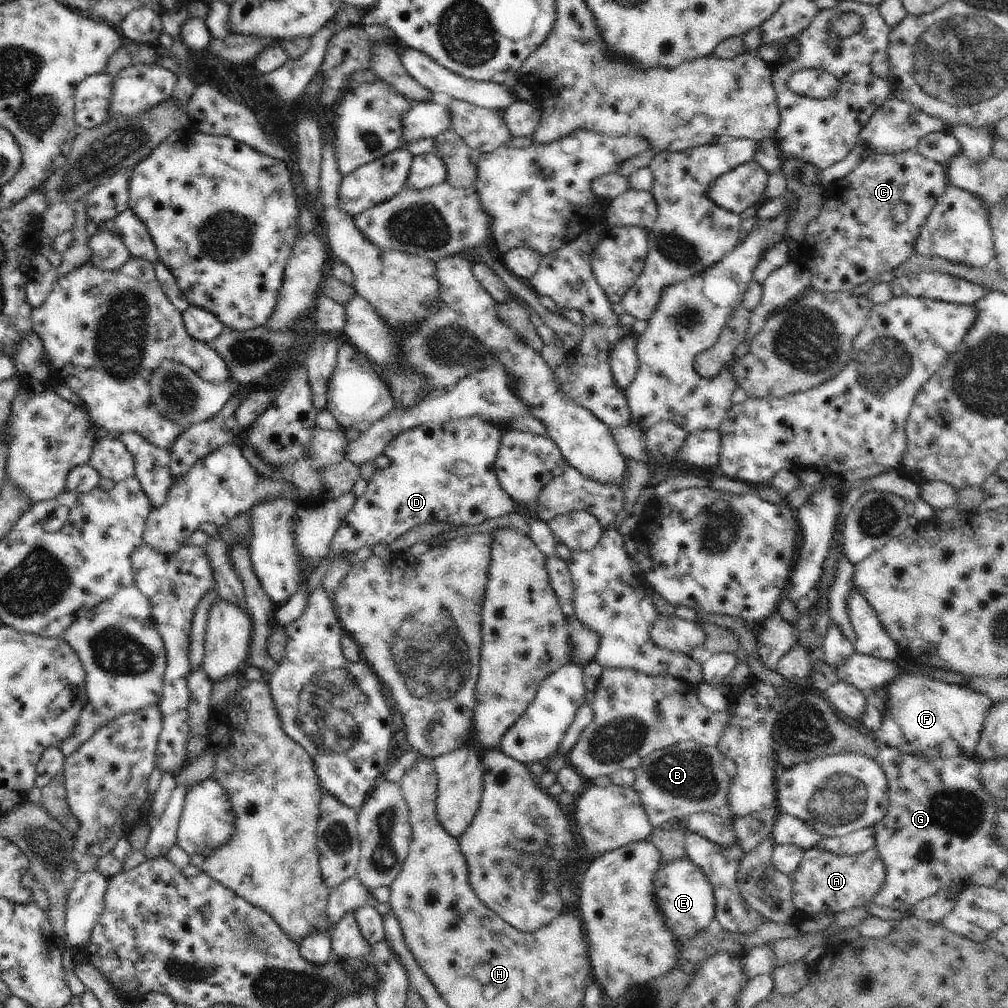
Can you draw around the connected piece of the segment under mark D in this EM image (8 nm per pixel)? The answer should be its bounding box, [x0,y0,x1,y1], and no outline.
[329,417,516,553]

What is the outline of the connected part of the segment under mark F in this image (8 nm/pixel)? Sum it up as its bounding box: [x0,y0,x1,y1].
[875,670,994,757]

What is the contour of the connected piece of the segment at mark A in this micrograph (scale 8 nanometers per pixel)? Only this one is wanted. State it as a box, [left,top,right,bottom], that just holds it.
[792,847,886,917]

